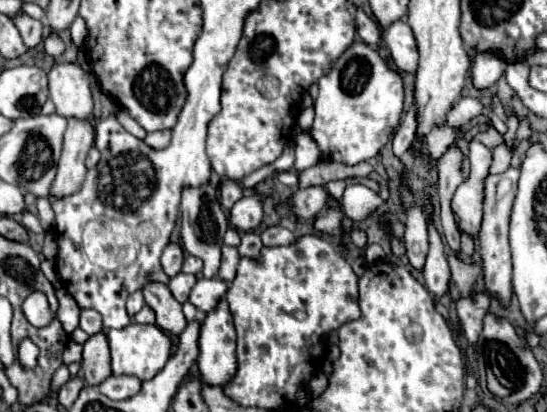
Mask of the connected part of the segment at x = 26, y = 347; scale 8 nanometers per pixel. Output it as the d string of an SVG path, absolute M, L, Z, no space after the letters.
M25 339L19 343L19 349L17 349L17 357L19 357L19 363L23 367L33 367L37 363L37 355L39 355L39 349L33 341Z

